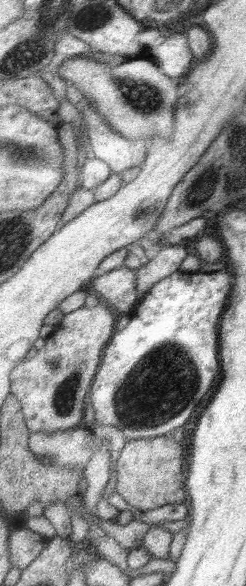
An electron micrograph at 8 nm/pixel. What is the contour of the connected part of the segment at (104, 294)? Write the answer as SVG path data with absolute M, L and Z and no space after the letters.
M120 266L104 276L94 276L92 290L100 300L110 306L110 310L114 310L118 316L124 316L130 312L130 306L138 300L136 270Z

